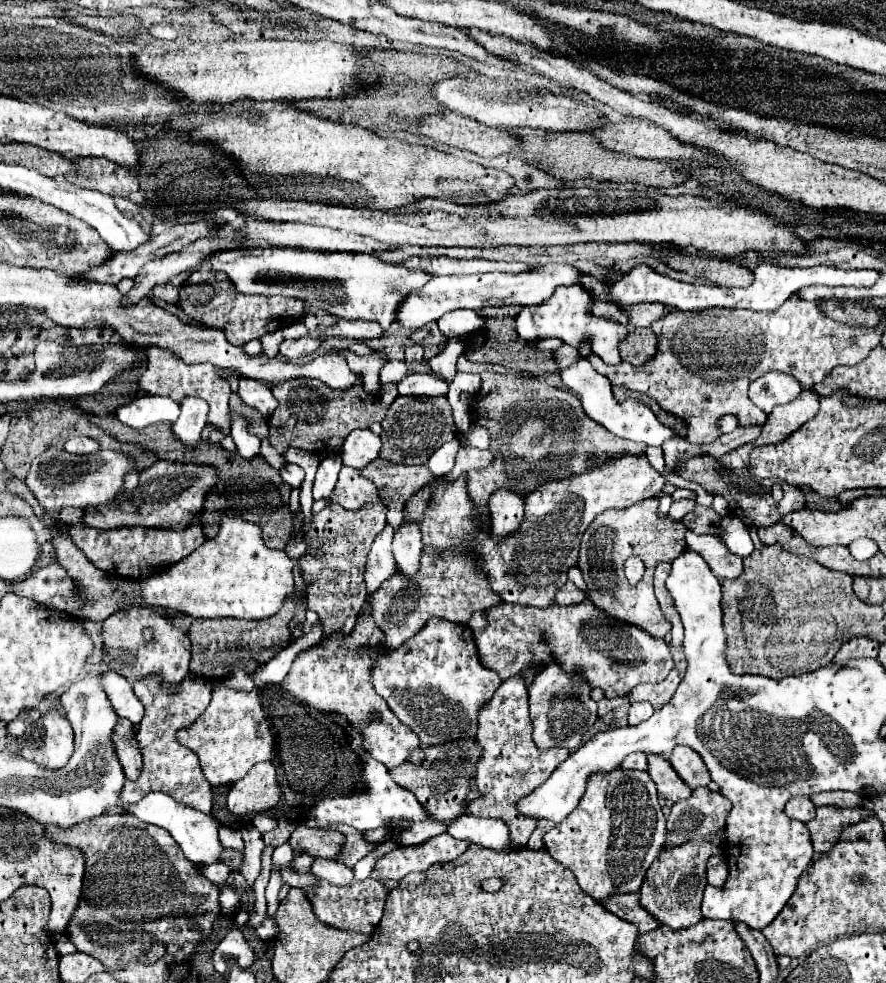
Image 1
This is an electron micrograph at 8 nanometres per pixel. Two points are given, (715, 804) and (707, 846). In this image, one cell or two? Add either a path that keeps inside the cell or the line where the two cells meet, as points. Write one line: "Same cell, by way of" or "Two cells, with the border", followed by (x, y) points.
Two cells, with the border (664, 848), (674, 848), (679, 844), (687, 843), (701, 836), (715, 835), (720, 829), (725, 828)

